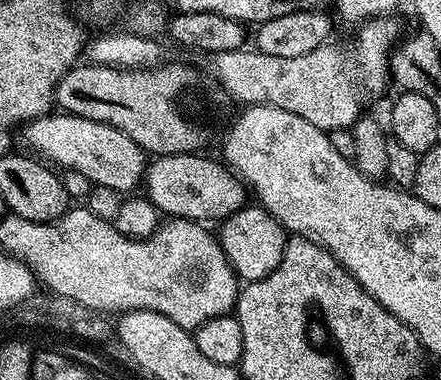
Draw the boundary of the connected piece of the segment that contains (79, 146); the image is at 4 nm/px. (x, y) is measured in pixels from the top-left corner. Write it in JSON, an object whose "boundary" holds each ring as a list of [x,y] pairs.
{"boundary":[[[50,112],[42,118],[32,118],[24,123],[19,138],[30,146],[28,149],[38,159],[62,171],[74,170],[75,173],[82,174],[93,186],[133,192],[136,191],[133,190],[136,186],[138,189],[142,185],[145,177],[146,151],[137,146],[135,140],[131,140],[131,136],[127,136],[119,128],[111,128],[95,120],[80,118],[78,114]]]}

